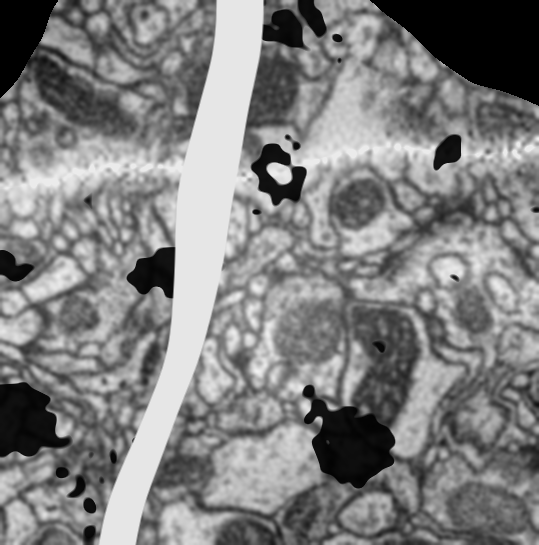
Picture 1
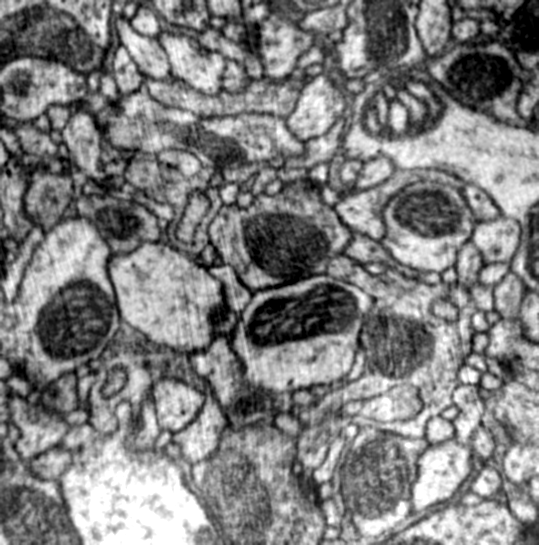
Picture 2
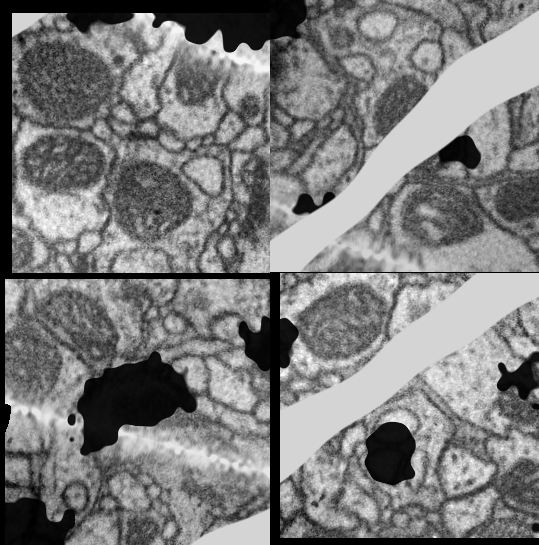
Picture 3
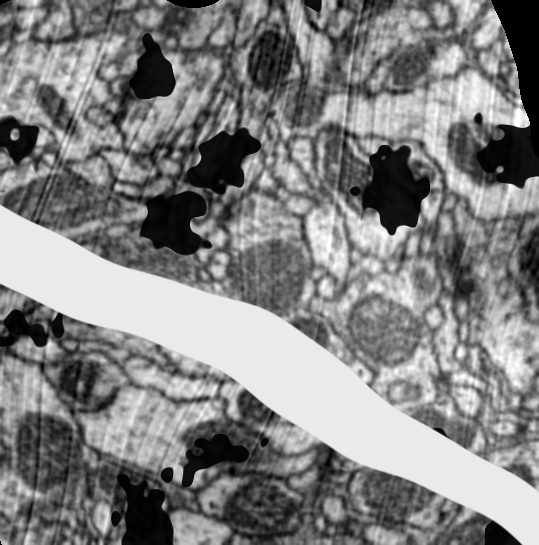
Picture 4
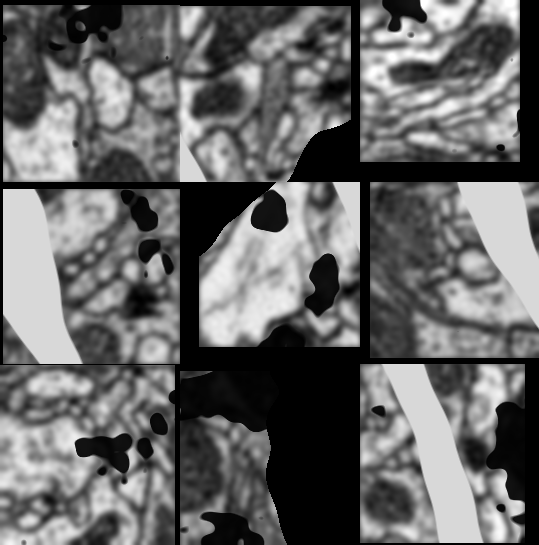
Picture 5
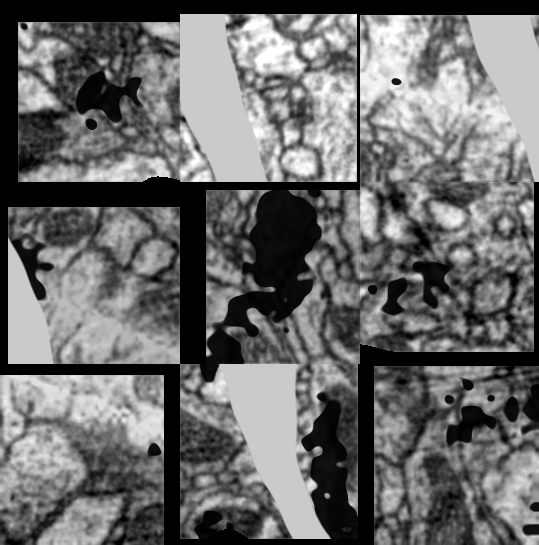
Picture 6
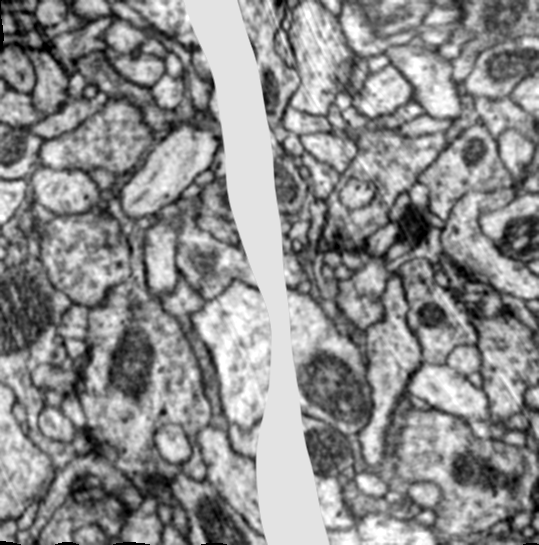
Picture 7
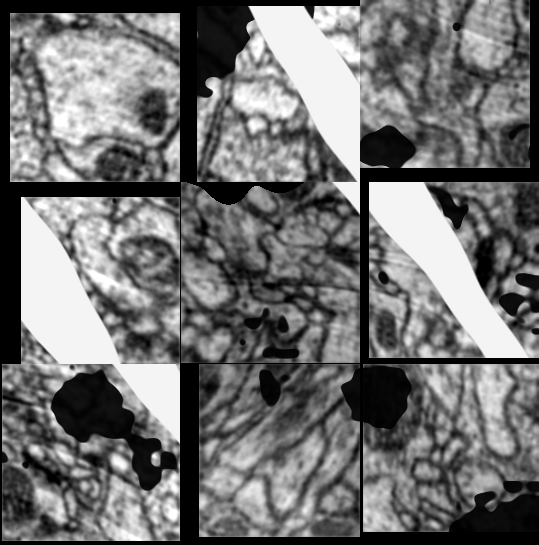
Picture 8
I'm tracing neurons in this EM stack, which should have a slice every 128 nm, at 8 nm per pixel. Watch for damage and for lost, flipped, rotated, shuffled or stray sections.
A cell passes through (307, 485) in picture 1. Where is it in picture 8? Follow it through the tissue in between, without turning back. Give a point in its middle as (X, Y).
(105, 87)

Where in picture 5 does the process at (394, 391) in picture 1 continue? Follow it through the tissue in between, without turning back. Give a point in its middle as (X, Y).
(489, 395)

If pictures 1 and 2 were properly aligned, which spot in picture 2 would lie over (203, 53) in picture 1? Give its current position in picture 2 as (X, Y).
(481, 47)

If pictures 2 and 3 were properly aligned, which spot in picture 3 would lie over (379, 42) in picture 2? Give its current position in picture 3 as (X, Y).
(394, 105)

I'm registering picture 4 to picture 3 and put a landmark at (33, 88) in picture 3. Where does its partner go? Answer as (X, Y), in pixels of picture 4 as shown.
(255, 299)

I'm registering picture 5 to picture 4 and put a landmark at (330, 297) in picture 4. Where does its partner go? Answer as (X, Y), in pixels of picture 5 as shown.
(399, 435)

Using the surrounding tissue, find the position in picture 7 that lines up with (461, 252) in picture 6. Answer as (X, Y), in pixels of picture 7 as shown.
(127, 464)

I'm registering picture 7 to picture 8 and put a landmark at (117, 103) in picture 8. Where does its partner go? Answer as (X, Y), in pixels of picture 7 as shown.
(315, 391)

